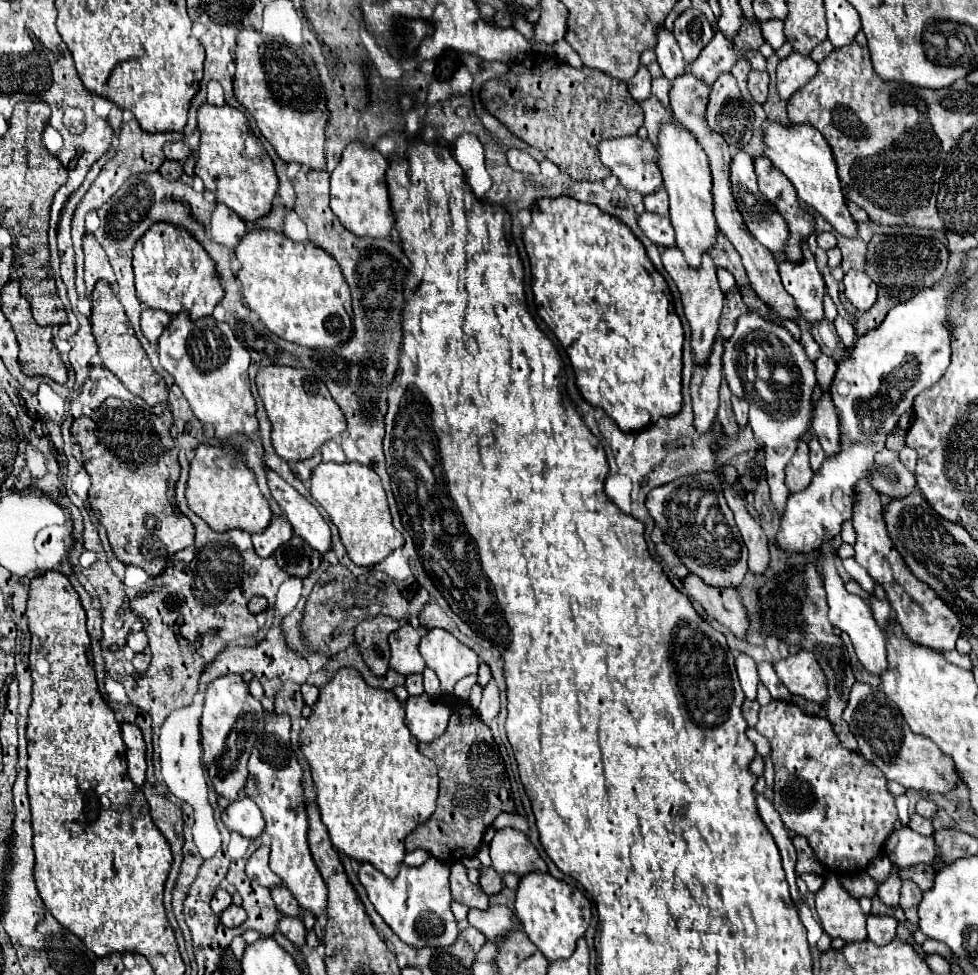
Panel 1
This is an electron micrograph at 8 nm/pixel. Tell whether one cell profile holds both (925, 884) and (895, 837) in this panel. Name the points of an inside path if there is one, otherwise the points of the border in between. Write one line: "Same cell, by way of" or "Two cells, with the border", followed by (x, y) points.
Two cells, with the border (901, 869), (911, 868), (916, 865), (925, 864), (929, 867), (932, 867), (936, 873)

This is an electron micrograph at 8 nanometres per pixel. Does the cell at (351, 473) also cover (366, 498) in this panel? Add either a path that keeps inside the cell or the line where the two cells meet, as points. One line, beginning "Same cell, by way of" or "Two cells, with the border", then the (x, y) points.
Same cell, by way of (361, 488)

